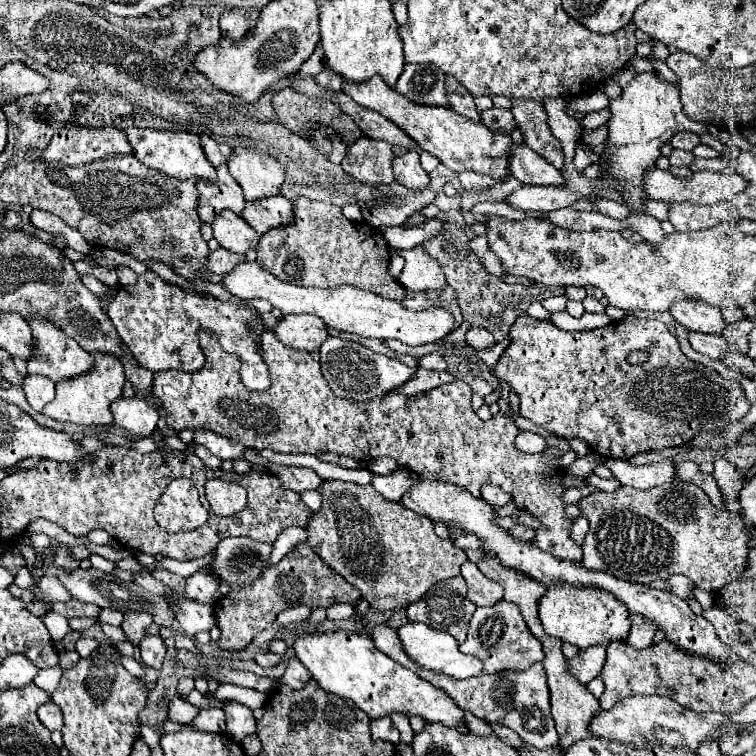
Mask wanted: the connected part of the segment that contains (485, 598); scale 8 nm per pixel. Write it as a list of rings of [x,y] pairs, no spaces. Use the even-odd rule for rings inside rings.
[[[466,561],[462,565],[462,577],[468,585],[468,599],[474,605],[492,605],[504,595],[504,585],[494,579],[488,579],[482,571],[478,571],[476,563],[472,561]]]

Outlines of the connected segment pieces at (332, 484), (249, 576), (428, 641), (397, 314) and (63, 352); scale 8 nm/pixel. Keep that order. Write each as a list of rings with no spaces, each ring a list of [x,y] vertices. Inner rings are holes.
[[[324,479],[318,487],[322,495],[320,511],[310,515],[308,521],[308,543],[338,575],[358,587],[362,597],[380,611],[404,609],[418,601],[436,581],[460,575],[460,565],[466,561],[466,553],[454,547],[452,539],[442,539],[434,533],[432,521],[426,515],[408,511],[400,503],[388,501],[372,485],[358,485],[352,481]]]
[[[228,537],[216,547],[216,559],[210,567],[230,587],[246,585],[262,573],[262,565],[270,557],[270,551],[270,543],[252,541],[248,537]]]
[[[406,623],[398,629],[398,637],[404,643],[404,651],[424,669],[446,673],[446,675],[452,675],[456,679],[470,679],[474,675],[480,675],[484,669],[484,663],[480,659],[460,651],[458,641],[446,631],[436,631],[424,623]]]
[[[242,261],[234,265],[232,271],[222,275],[222,287],[238,297],[238,299],[266,299],[272,303],[272,307],[280,309],[284,315],[316,315],[324,319],[328,327],[334,327],[338,331],[346,333],[356,333],[362,337],[376,337],[376,339],[398,339],[406,345],[426,345],[444,339],[452,325],[454,319],[448,311],[444,309],[430,309],[430,311],[410,311],[402,307],[396,301],[388,301],[382,295],[374,295],[370,291],[352,287],[352,285],[342,285],[336,289],[320,289],[320,287],[300,287],[292,283],[284,283],[272,273],[268,273],[260,263],[252,261]]]
[[[38,313],[30,315],[28,325],[32,329],[32,357],[28,359],[28,373],[26,375],[44,375],[44,377],[53,377],[55,383],[60,380],[69,379],[80,373],[84,373],[92,367],[94,359],[88,351],[84,351],[74,339],[68,339],[68,335],[64,335],[62,329],[56,329],[54,323],[50,323],[48,319],[42,319]]]

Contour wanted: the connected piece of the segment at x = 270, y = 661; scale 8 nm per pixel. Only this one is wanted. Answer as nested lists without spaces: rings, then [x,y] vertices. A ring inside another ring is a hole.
[[[266,651],[266,653],[256,653],[256,655],[254,655],[254,661],[256,661],[260,667],[264,667],[264,669],[278,665],[280,659],[282,659],[282,657],[278,657],[278,655],[270,653],[270,651]]]

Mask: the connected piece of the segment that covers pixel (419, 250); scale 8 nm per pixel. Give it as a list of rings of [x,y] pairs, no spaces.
[[[414,247],[400,253],[406,259],[404,271],[400,275],[400,283],[410,291],[428,291],[442,289],[446,285],[440,263],[424,251],[424,247]]]

